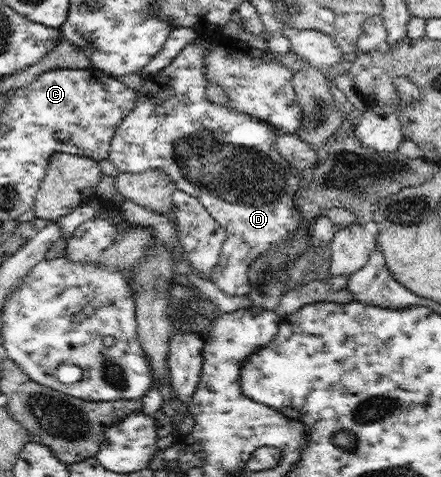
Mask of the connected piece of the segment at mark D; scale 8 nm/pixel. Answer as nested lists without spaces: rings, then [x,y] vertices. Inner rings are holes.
[[[199,33],[166,68],[145,77],[136,89],[137,98],[133,110],[123,119],[114,134],[108,159],[120,172],[164,170],[178,190],[200,201],[216,223],[226,231],[220,261],[208,278],[224,293],[241,296],[250,291],[247,272],[252,263],[280,242],[288,243],[300,229],[302,214],[296,206],[296,190],[305,184],[307,173],[294,169],[275,150],[273,143],[277,132],[273,125],[236,111],[230,105],[218,105],[207,100],[205,89],[209,80],[205,76],[205,53],[210,44],[206,34]]]

